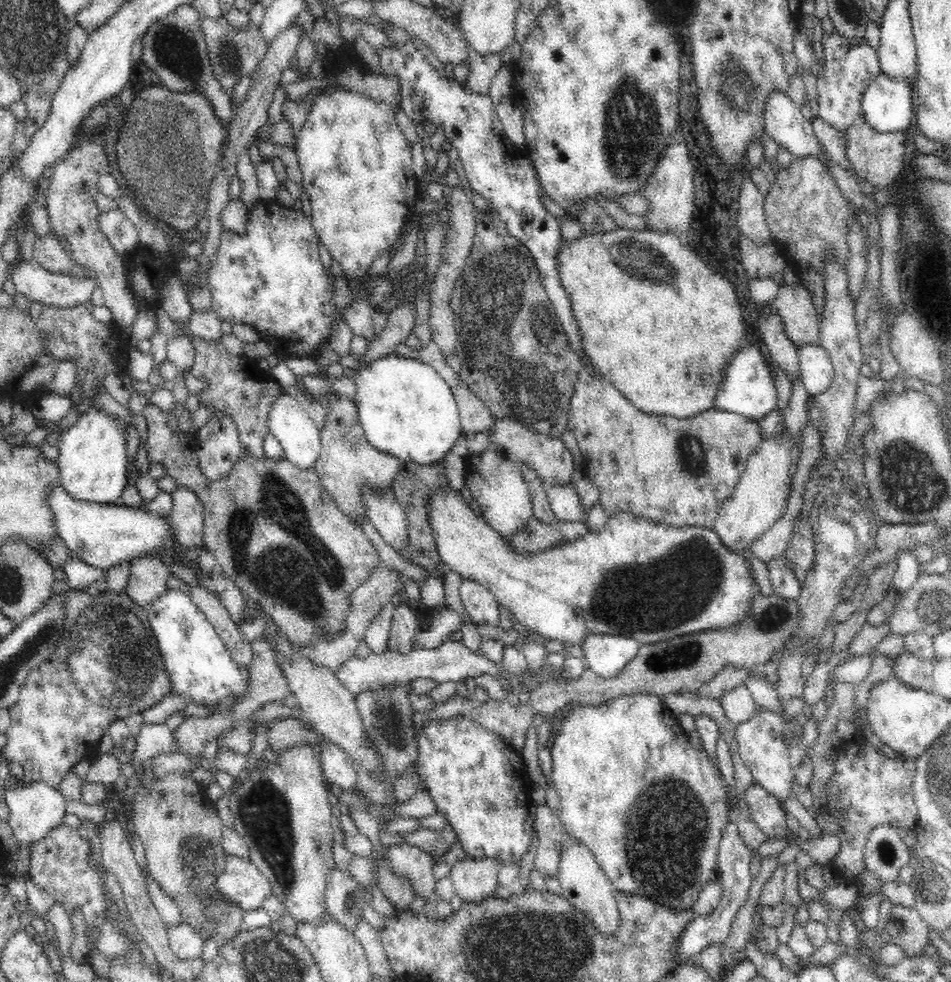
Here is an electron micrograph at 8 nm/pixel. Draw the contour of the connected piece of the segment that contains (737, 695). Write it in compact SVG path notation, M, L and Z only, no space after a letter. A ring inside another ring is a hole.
M746 684L724 690L719 699L725 715L736 726L744 724L755 714L755 702Z

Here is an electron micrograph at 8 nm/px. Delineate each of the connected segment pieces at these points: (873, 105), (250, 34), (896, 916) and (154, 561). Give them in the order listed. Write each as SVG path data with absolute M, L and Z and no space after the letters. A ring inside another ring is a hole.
M880 73L863 92L864 120L878 132L908 131L914 120L915 79Z
M223 15L218 18L209 16L200 17L200 29L204 33L204 41L207 45L208 59L212 66L214 78L222 85L222 89L228 93L228 97L233 97L234 85L242 78L252 74L257 69L258 64L264 60L267 54L266 44L258 34L258 26L250 22L250 26L245 29L238 29L230 24Z
M894 906L887 929L893 944L904 949L905 956L918 956L929 945L929 926L914 907Z
M138 556L138 558L132 559L130 572L125 593L140 606L147 608L150 602L154 602L154 599L162 596L169 589L168 581L172 576L170 568L158 557Z

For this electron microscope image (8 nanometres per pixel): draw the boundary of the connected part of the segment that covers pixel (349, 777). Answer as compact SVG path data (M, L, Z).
M328 741L318 745L318 756L322 776L330 787L336 786L343 790L352 790L356 786L354 760L340 746Z

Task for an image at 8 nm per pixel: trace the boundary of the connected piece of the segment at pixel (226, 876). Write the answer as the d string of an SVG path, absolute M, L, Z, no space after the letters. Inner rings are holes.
M227 855L225 870L215 883L215 893L242 911L250 911L263 907L264 900L273 894L273 890L252 861Z

